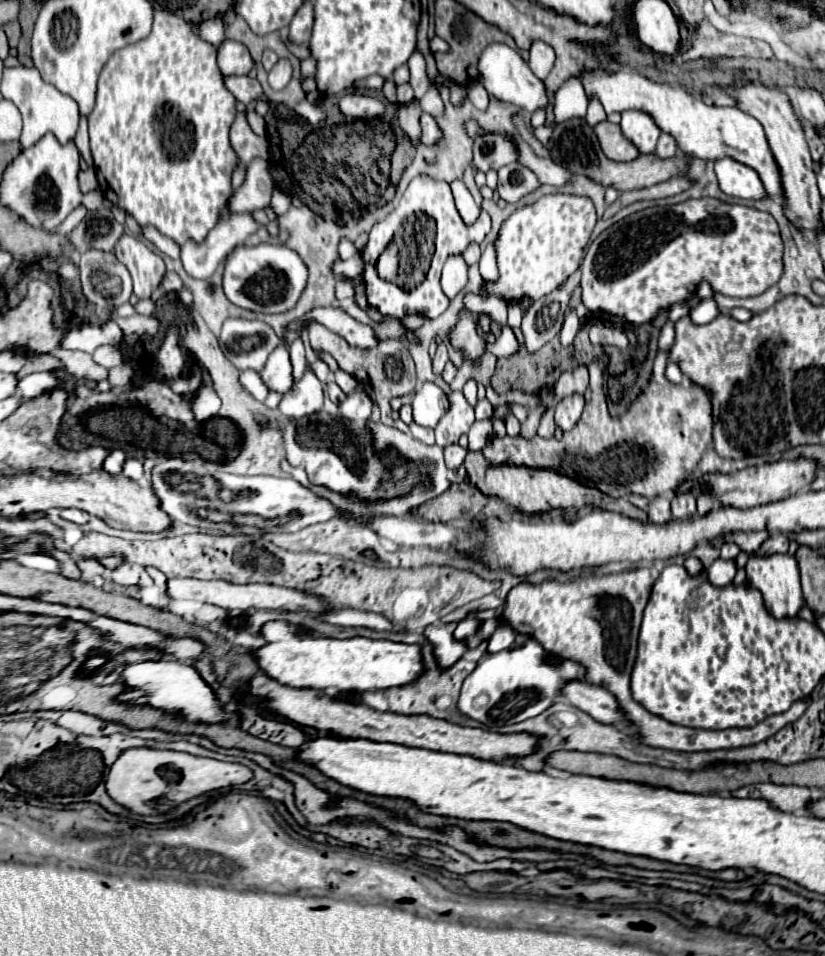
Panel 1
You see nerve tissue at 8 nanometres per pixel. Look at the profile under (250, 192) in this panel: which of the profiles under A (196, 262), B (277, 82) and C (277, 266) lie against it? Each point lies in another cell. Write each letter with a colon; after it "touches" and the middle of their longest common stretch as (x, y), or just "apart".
A: touches (242, 212)
B: apart
C: apart

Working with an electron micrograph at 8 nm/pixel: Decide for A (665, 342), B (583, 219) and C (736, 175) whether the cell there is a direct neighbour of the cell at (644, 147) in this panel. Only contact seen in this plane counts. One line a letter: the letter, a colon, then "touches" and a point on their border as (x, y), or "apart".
A: apart
B: apart
C: apart

